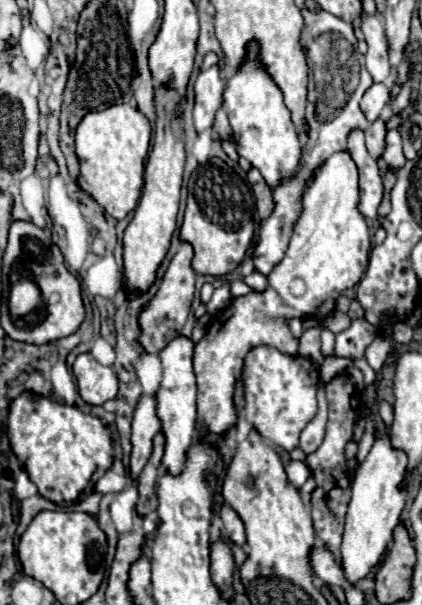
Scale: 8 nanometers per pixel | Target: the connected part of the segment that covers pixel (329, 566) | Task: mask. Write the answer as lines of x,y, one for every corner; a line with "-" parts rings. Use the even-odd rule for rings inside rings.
323,546
313,548
311,564
313,564
314,572
313,583
317,588
321,588
325,584
345,588
349,584
349,580
345,578
343,570
335,564
335,560
331,560
331,554

